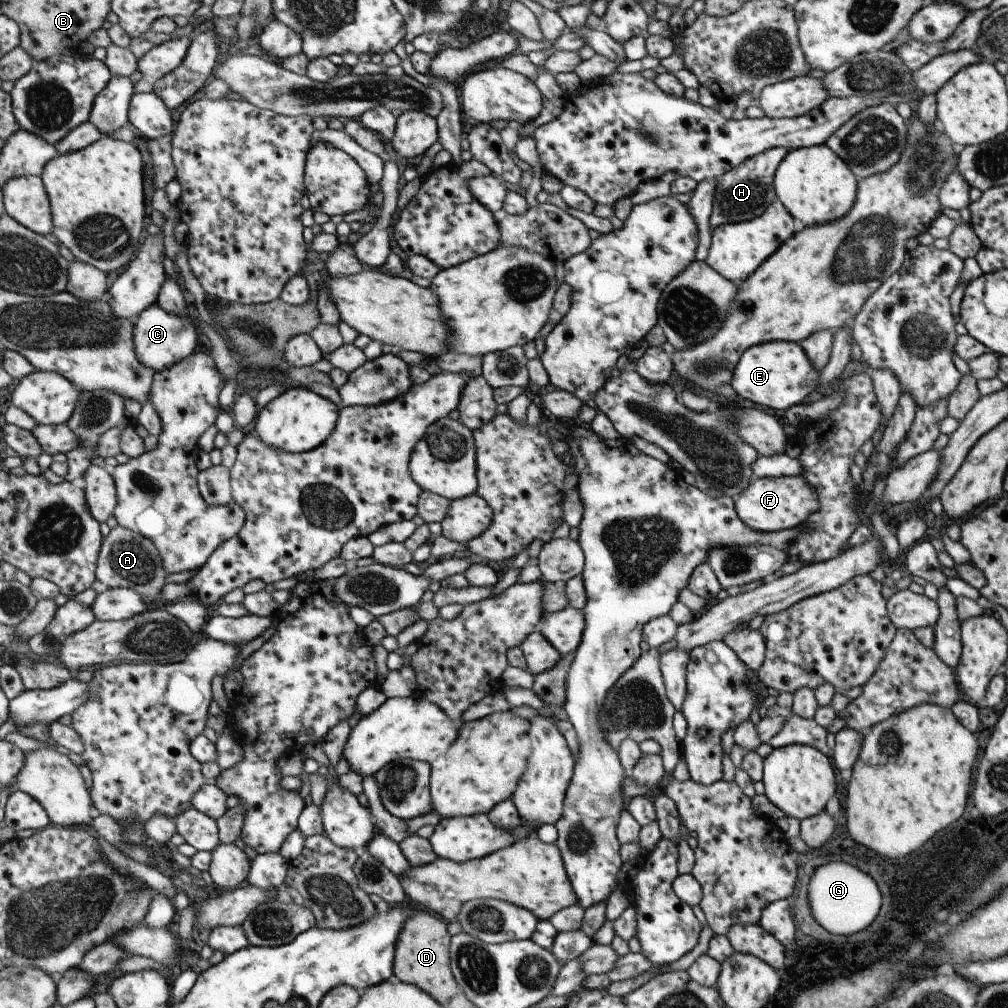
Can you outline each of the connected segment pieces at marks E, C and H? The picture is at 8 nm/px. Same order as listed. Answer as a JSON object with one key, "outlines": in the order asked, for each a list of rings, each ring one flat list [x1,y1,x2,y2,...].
{"outlines":[[[769,341,746,348,730,376,730,387,737,395,761,404,771,410,785,410,794,404,804,402,809,392,818,389,818,374,811,366,799,343,791,341]],[[158,304,147,307,139,316,134,328,134,343,138,358,144,365,155,372,165,371,174,364,193,355,197,340,203,340,199,329,196,328,191,312,187,317,178,317,168,313]],[[773,147,772,149,764,150,747,160,744,160,741,164,734,166,729,172,723,173,718,179,716,179,714,188,714,202,711,207,710,217,708,220,708,227,711,229,717,228,727,223,738,223,741,221,748,221,756,216,759,216,771,202,776,198,772,183,774,170,779,164,780,160,786,155,788,150,783,147]]]}

